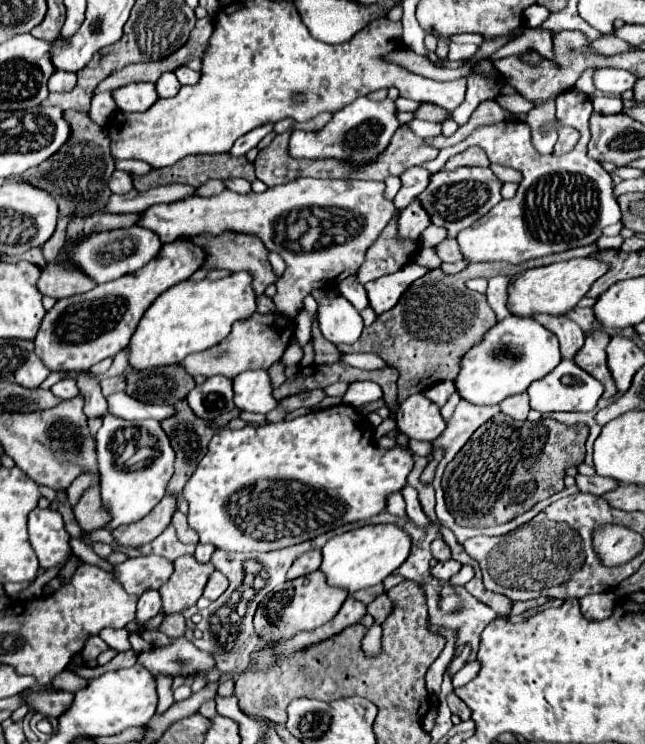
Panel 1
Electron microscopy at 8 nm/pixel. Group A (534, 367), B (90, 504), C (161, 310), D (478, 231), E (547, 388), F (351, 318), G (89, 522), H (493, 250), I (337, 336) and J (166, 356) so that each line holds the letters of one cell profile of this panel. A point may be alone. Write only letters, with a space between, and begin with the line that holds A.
A
B G
C J
D H
E
F I

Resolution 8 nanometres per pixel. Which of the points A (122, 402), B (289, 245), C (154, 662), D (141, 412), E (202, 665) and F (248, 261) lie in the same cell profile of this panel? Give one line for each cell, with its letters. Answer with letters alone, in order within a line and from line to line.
A D
B
C E
F

